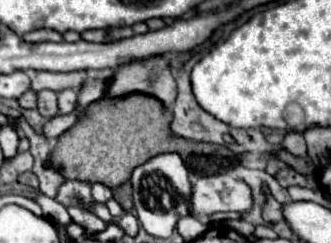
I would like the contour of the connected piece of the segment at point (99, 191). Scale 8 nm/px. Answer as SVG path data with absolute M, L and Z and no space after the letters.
M94 184L94 186L92 186L92 200L94 200L94 202L106 204L110 198L112 198L112 190L110 190L110 188L106 188L104 184Z

